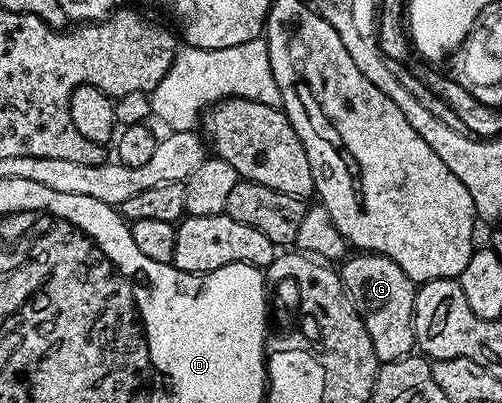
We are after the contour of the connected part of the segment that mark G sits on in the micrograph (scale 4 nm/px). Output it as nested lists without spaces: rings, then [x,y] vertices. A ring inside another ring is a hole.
[[[362,252],[343,259],[340,264],[342,285],[354,301],[356,310],[372,338],[372,350],[376,350],[379,362],[387,364],[411,355],[415,351],[414,342],[414,281],[387,256],[377,256],[375,252]]]

